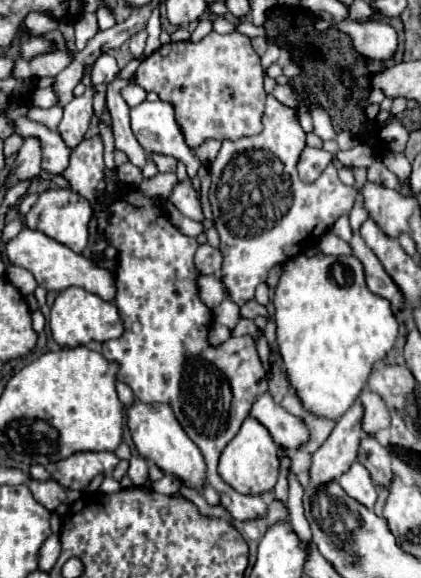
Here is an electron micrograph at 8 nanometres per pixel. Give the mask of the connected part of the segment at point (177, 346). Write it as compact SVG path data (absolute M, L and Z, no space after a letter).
M90 137L78 143L70 151L70 163L62 177L68 181L70 189L82 197L86 197L94 211L106 207L108 225L104 229L104 239L110 241L112 247L118 249L116 257L116 299L114 305L124 323L124 335L120 339L112 339L102 343L102 355L108 361L120 363L118 379L132 387L134 395L142 403L168 403L180 421L186 435L198 445L206 461L206 481L220 493L222 507L230 511L236 521L250 521L268 513L268 505L258 495L240 495L230 485L222 481L216 473L220 453L234 439L242 421L250 415L250 407L254 401L266 393L266 371L250 337L232 337L220 347L212 347L208 343L208 329L212 325L212 311L198 297L198 271L194 267L194 253L200 247L194 237L182 235L166 217L166 213L156 205L156 199L142 195L138 189L128 189L122 197L118 193L112 201L106 195L106 177L104 177L104 159L102 159L102 137Z

